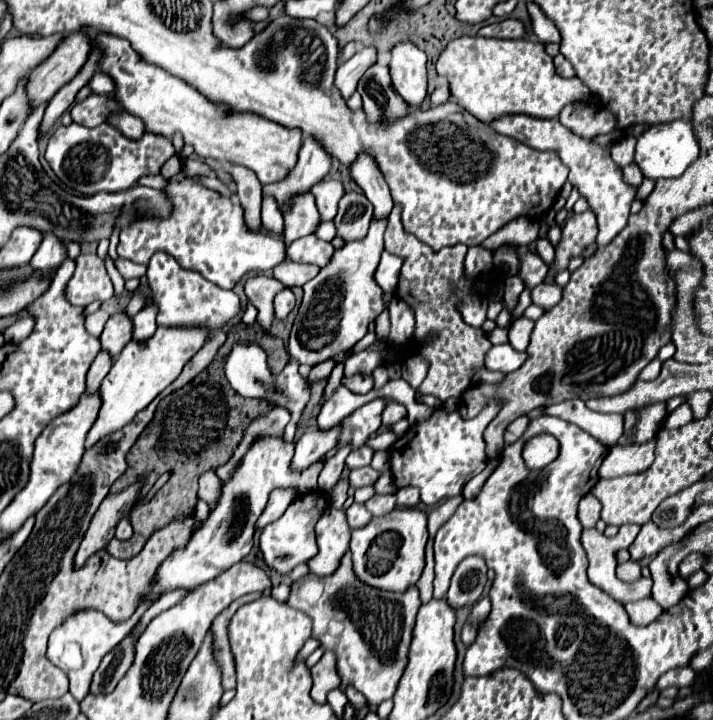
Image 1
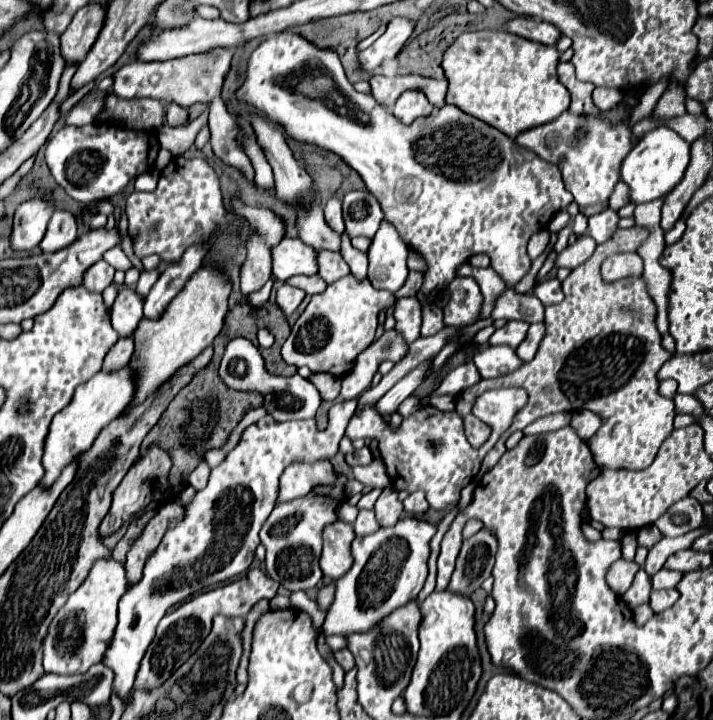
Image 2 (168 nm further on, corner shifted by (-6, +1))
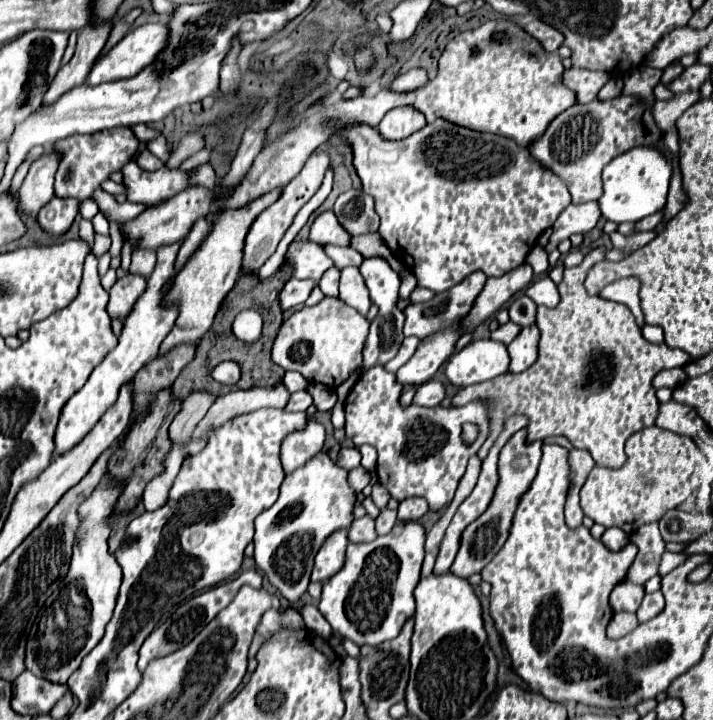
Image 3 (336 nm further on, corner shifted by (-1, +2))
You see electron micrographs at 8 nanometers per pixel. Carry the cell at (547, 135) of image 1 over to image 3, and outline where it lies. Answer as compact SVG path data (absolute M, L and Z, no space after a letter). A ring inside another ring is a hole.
M620 95L608 101L594 99L586 105L572 105L568 111L560 113L546 129L546 135L540 137L536 143L532 143L530 153L540 161L544 167L554 171L560 179L566 181L572 203L586 203L586 201L598 201L600 199L600 175L602 169L612 161L614 157L634 149L634 147L656 147L668 155L672 163L672 179L670 179L670 191L668 191L668 203L664 207L662 223L670 221L676 213L680 213L688 197L682 187L682 173L678 167L678 157L674 157L668 147L664 147L662 131L658 129L654 117L652 117L652 103L644 103L640 97L632 95Z

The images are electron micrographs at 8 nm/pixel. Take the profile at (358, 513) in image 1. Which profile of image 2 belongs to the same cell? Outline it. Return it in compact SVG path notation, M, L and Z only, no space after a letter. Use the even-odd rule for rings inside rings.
M359 510L359 516L357 516L353 528L355 528L357 536L367 536L367 534L377 532L379 522L375 520L375 512L373 510Z

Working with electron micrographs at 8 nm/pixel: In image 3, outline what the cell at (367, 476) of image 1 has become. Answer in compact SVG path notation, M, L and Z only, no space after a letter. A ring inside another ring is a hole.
M356 467L348 473L348 483L356 493L362 493L362 489L370 483L370 479L372 479L372 475L364 467Z

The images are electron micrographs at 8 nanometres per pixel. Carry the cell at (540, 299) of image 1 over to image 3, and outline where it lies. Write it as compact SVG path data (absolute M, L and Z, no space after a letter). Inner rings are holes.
M550 277L534 281L528 289L526 295L536 303L544 307L556 307L558 305L558 289Z

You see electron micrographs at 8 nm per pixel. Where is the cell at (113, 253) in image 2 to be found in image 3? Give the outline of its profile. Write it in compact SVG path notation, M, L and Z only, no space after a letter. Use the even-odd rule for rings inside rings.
M96 235L96 237L94 237L92 253L94 253L96 257L100 257L100 255L106 253L108 249L110 249L110 237L106 237L106 235Z

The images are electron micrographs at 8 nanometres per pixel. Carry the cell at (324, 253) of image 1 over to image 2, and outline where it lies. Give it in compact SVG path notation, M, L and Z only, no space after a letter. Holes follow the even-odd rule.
M317 250L317 266L319 266L319 276L331 284L339 280L341 276L349 274L349 264L341 256L341 252L331 252L331 250Z

